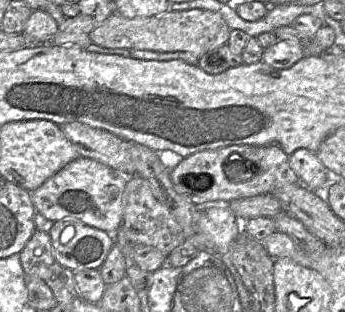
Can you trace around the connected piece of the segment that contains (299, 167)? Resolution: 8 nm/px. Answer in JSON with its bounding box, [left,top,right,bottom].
[289,149,328,192]

